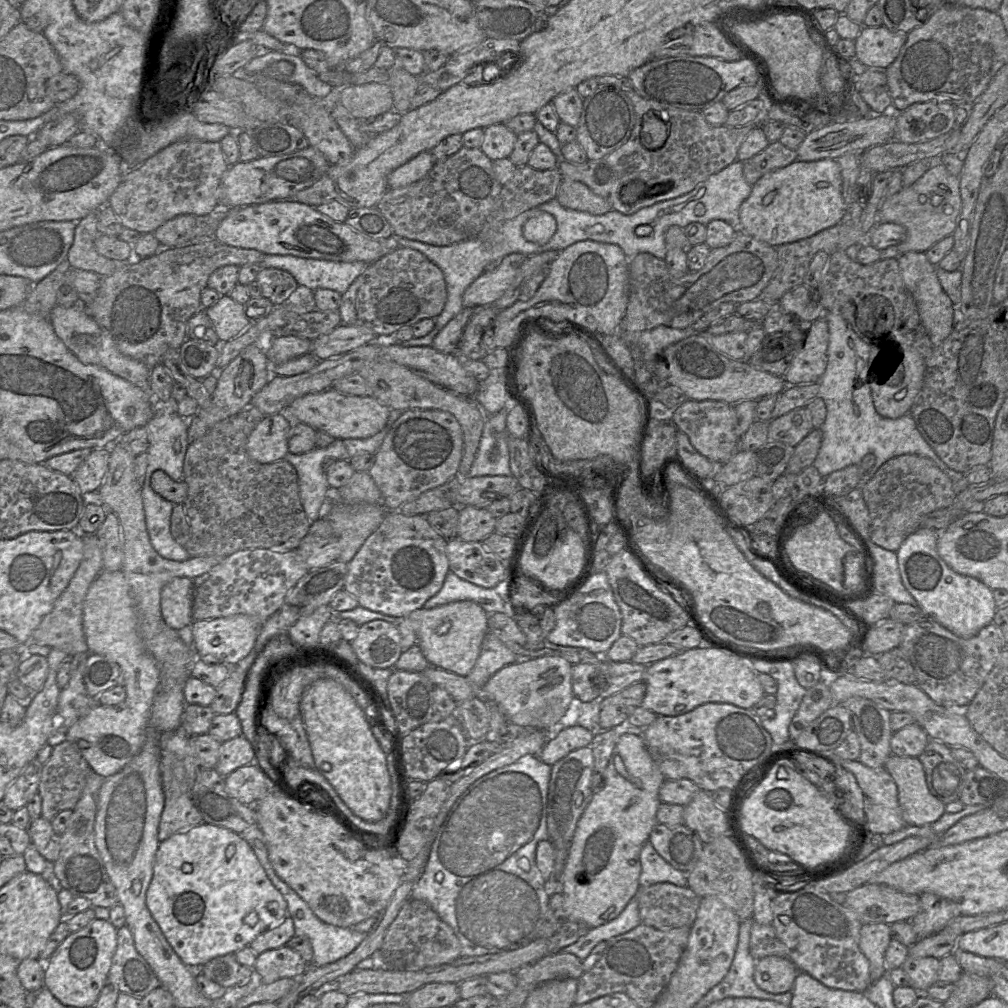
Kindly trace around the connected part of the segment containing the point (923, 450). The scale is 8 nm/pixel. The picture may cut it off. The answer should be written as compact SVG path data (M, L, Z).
M824 311L822 317L828 323L829 344L826 370L818 381L818 397L824 400L827 408L826 419L820 427L823 433L822 444L813 463L820 475L825 478L847 466L859 465L865 455L873 454L876 462L871 471L863 475L863 481L867 481L888 460L913 454L931 459L952 480L956 494L965 490L970 485L966 476L941 461L916 428L910 414L888 419L876 412L868 383L868 360L872 347L862 341L839 314Z

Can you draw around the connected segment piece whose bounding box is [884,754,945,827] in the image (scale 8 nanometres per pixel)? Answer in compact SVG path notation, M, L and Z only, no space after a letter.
M891 754L884 768L897 786L898 801L906 825L932 825L944 814L945 804L930 793L923 765L917 757Z

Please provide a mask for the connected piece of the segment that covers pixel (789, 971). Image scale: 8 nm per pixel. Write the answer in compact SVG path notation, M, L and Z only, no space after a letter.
M767 956L755 962L754 981L765 992L781 994L792 992L798 973L789 958Z

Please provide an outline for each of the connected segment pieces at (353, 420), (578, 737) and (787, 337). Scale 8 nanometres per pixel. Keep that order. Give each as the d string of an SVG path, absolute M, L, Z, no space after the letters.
M333 388L309 393L295 399L286 409L293 420L310 425L337 439L364 439L382 430L387 424L390 408L372 395L355 396L343 394Z
M580 725L561 726L555 732L550 733L546 744L535 756L552 766L571 751L590 746L593 737L591 731Z
M801 323L798 329L790 332L775 332L764 337L755 353L749 358L748 363L753 367L781 376L788 370L793 358L802 349L811 323Z

